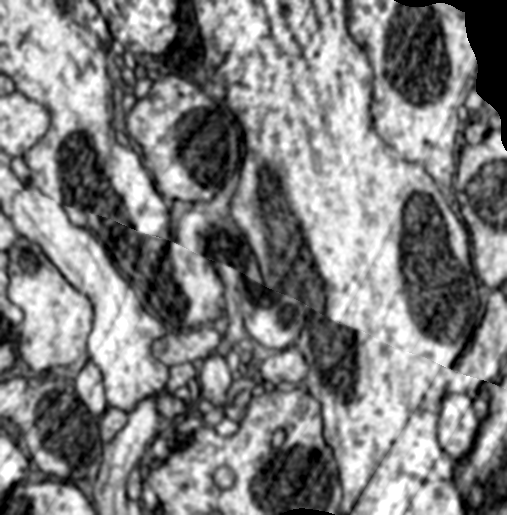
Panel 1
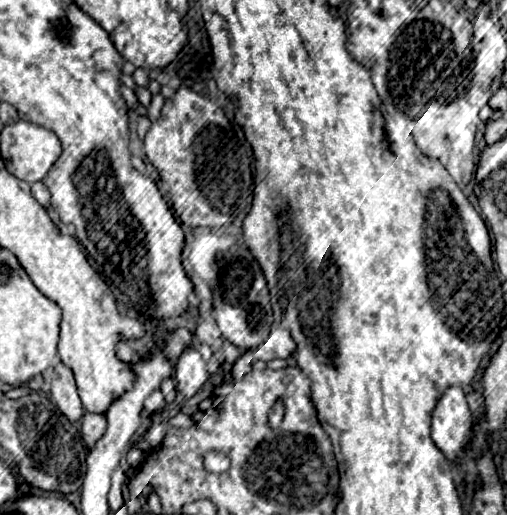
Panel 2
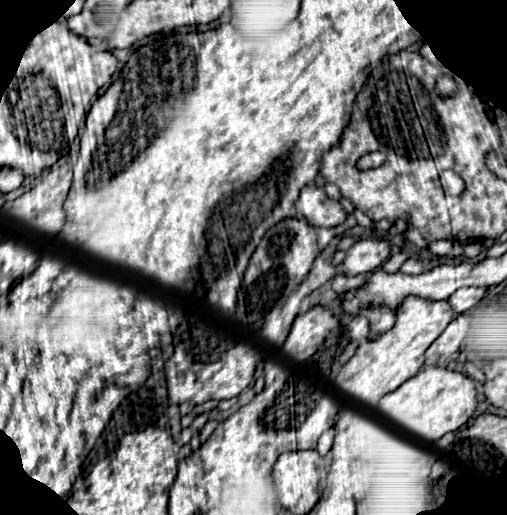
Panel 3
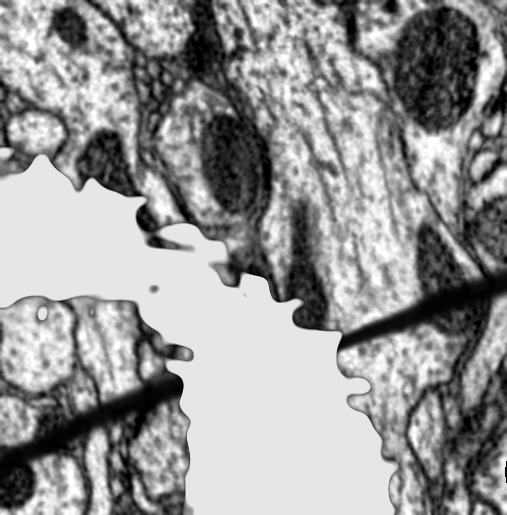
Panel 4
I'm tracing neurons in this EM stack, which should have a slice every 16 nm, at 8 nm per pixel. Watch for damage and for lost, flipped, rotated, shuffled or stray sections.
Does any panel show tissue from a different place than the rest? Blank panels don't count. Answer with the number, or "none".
none

